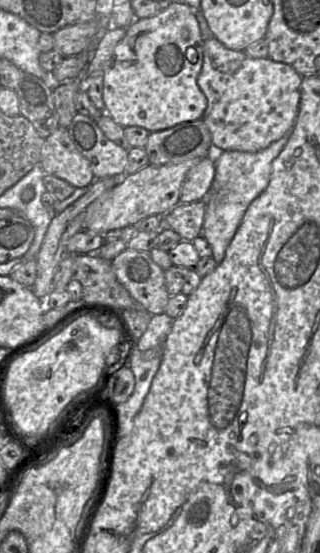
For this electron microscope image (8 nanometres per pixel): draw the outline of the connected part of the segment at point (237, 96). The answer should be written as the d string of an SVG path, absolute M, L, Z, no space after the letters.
M212 37L203 42L203 64L197 84L207 99L203 115L215 151L242 151L255 153L289 133L295 124L301 100L302 76L286 63L270 58L251 58L245 51L225 47Z

